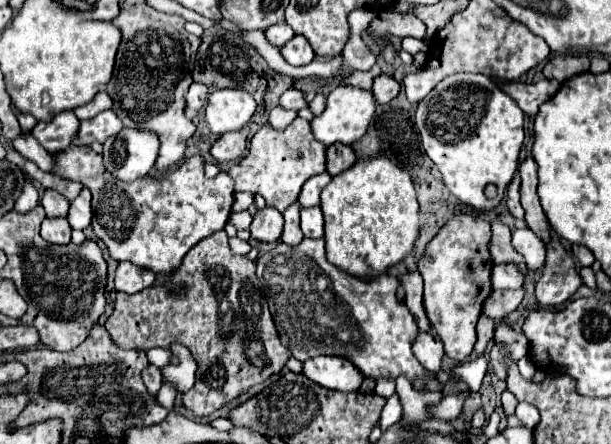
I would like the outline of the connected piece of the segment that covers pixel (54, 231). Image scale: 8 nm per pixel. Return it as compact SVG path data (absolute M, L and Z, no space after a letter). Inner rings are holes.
M44 218L42 220L42 238L52 244L68 244L70 242L70 224L66 218Z

